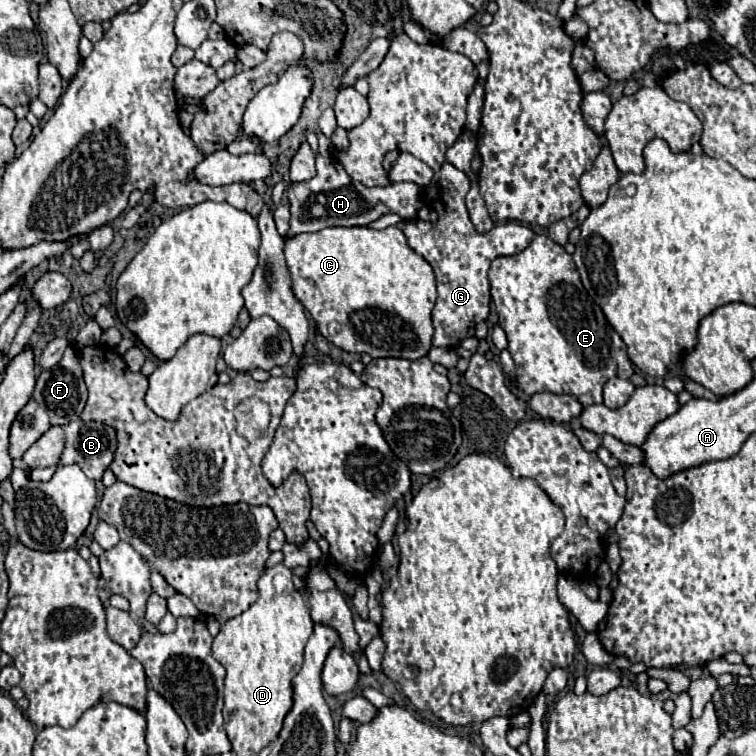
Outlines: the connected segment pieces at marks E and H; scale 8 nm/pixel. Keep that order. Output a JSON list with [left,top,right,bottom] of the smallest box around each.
[[488,235,634,407],[288,159,422,235]]

